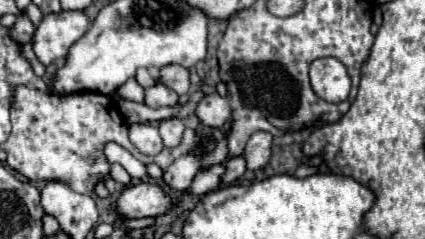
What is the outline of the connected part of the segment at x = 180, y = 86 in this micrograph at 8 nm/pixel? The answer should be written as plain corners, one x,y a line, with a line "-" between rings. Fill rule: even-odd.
171,64
171,66
163,66
159,70
159,78
169,86
173,88
177,94
185,94
191,86
191,70
179,66
179,64

